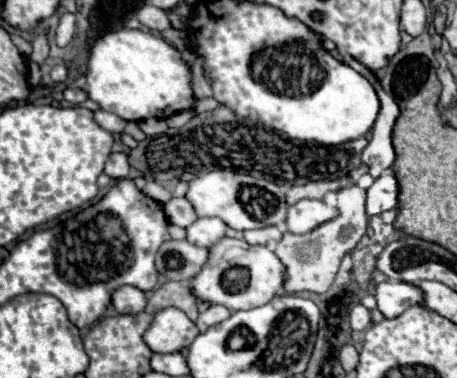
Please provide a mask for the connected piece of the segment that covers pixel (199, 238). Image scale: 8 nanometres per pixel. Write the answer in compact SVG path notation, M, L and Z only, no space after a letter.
M198 217L186 227L186 241L198 247L212 247L218 239L226 235L226 223L216 217Z

